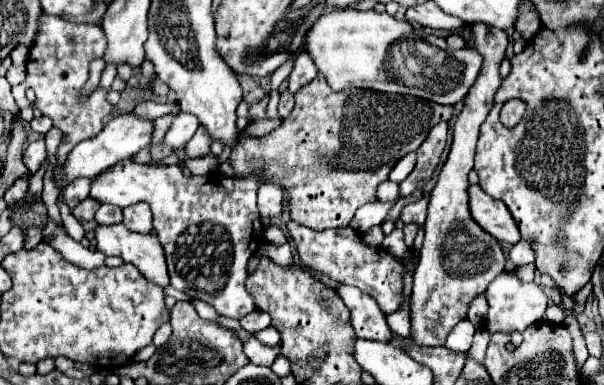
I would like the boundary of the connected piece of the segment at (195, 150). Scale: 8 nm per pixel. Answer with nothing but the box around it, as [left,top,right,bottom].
[185,126,213,158]

